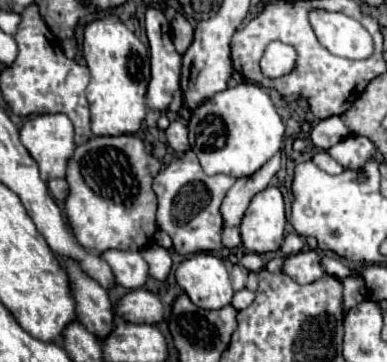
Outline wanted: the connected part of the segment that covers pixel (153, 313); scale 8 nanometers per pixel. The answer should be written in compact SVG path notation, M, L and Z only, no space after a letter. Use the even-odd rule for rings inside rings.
M145 288L131 290L119 300L117 314L127 322L155 326L163 320L163 302L157 294Z

